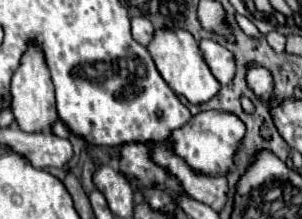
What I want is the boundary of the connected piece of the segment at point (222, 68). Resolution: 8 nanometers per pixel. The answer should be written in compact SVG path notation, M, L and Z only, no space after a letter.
M201 40L199 46L201 46L207 66L211 68L211 72L219 80L219 84L229 84L235 76L235 60L233 60L233 54L229 52L229 48L225 48L223 44L219 44L215 40Z

